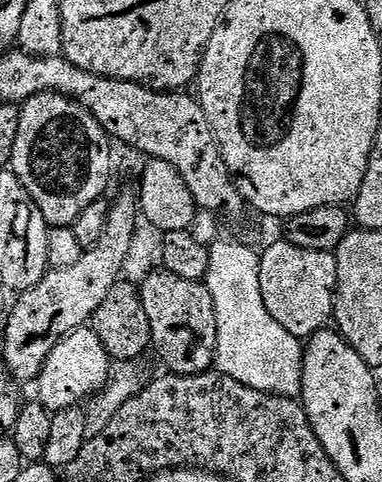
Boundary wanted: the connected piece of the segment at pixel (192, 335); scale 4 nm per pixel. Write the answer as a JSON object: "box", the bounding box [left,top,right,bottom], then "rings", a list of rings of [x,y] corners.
{"box":[139,269,216,375],"rings":[[[160,269],[141,281],[139,293],[147,314],[150,342],[165,369],[177,375],[199,375],[210,370],[216,354],[216,315],[213,299],[205,283],[181,279]]]}

